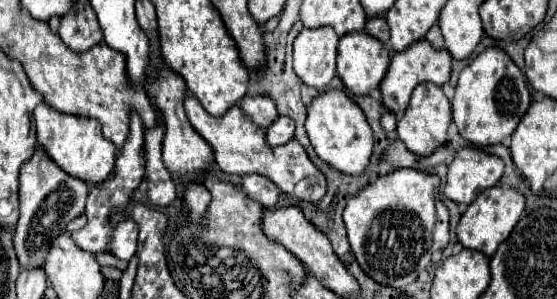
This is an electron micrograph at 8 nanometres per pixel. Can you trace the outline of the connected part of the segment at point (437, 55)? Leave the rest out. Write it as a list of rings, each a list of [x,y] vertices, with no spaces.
[[[427,40],[415,42],[411,48],[397,52],[393,56],[387,74],[385,74],[383,82],[379,84],[381,102],[389,112],[403,114],[407,104],[409,104],[409,96],[411,96],[411,92],[415,90],[417,84],[433,82],[437,86],[443,86],[449,80],[449,74],[451,74],[451,54],[447,50],[435,50]]]

